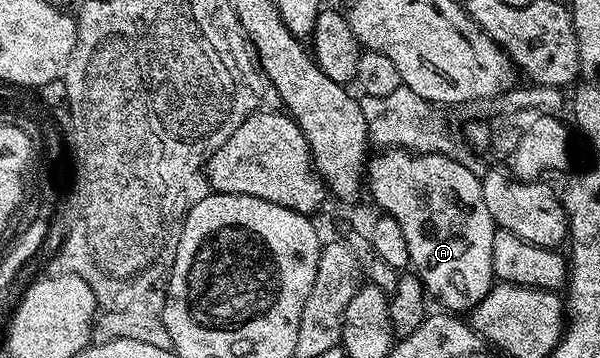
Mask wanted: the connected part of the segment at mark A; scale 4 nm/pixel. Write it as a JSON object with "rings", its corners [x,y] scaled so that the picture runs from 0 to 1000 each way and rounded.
{"rings":[[[642,416],[628,425],[628,430],[628,439],[625,430],[610,461],[610,528],[615,542],[620,536],[622,567],[633,581],[632,592],[635,598],[655,606],[663,623],[663,634],[670,634],[670,645],[677,656],[677,690],[683,690],[685,749],[690,754],[692,771],[698,774],[705,791],[712,827],[718,838],[722,830],[733,849],[728,855],[738,858],[755,877],[778,877],[792,852],[803,846],[803,835],[810,835],[810,824],[818,813],[823,793],[820,715],[823,712],[823,656],[830,631],[817,601],[817,589],[810,581],[810,556],[803,556],[802,497],[770,455],[763,455],[743,433],[730,433],[728,427],[678,427],[675,416]]]}

